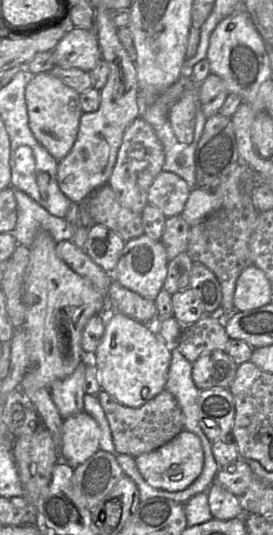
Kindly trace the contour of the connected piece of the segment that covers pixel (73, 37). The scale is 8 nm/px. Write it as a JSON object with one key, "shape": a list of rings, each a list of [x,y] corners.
{"shape":[[[69,27],[53,50],[54,63],[65,69],[91,72],[102,59],[97,35],[91,31]]]}

